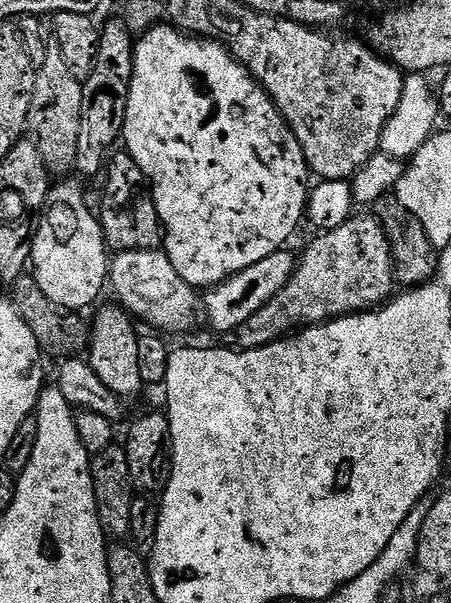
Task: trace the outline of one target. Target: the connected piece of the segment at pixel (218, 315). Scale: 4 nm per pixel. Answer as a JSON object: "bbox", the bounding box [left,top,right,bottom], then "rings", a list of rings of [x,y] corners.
{"bbox":[203,250,297,334],"rings":[[[282,250],[267,254],[267,258],[255,262],[255,266],[247,266],[247,270],[239,270],[233,276],[228,276],[204,293],[203,316],[209,319],[209,324],[215,331],[231,334],[236,328],[243,326],[243,322],[247,322],[247,318],[251,318],[255,310],[263,310],[263,306],[267,306],[267,302],[271,302],[271,298],[275,298],[275,294],[279,294],[283,286],[287,286],[297,269],[297,262],[296,255],[292,256],[289,250]]]}

